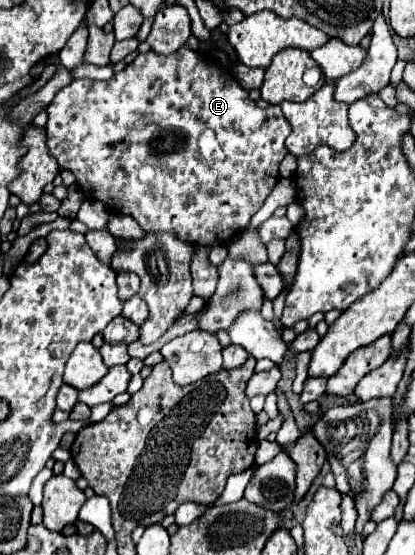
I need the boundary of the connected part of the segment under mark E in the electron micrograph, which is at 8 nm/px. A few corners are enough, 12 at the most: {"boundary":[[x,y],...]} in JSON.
{"boundary":[[140,54],[48,150],[144,232],[226,244],[292,132],[220,64]]}

